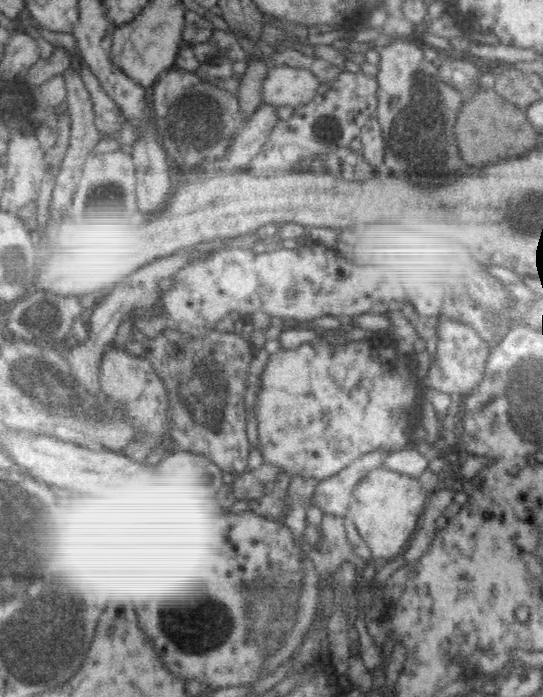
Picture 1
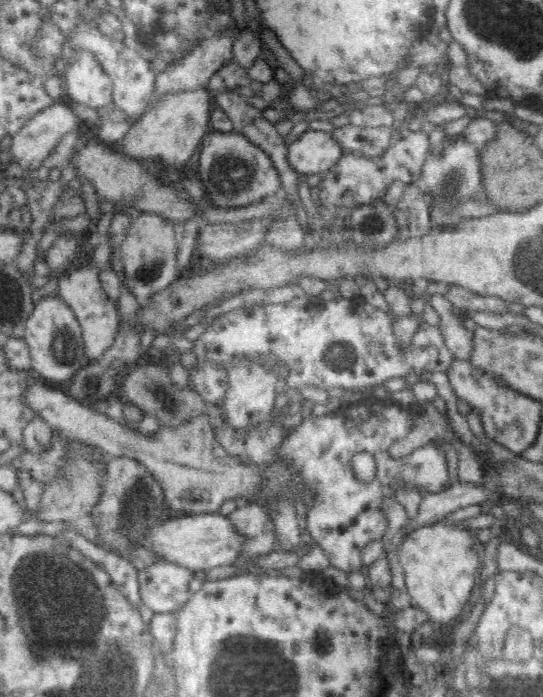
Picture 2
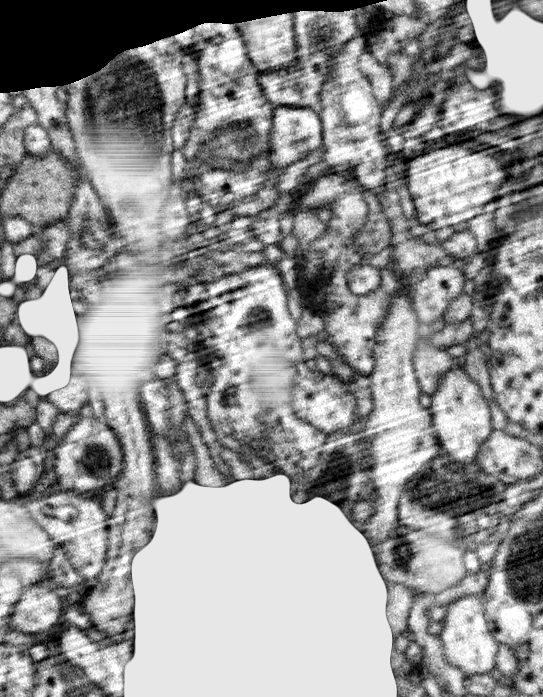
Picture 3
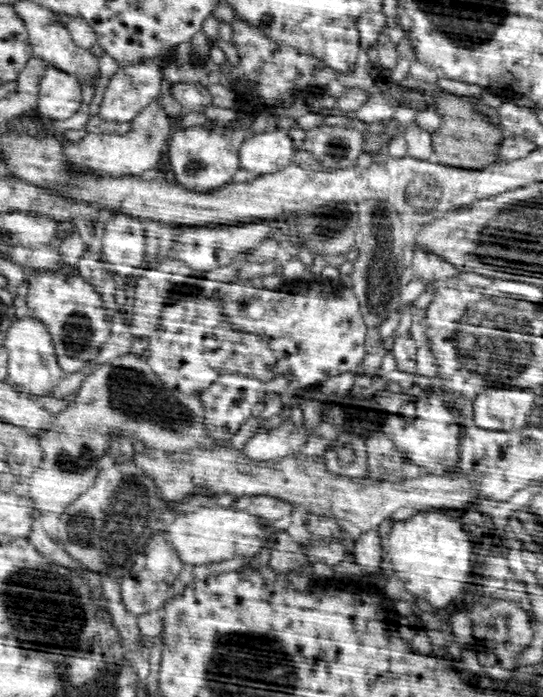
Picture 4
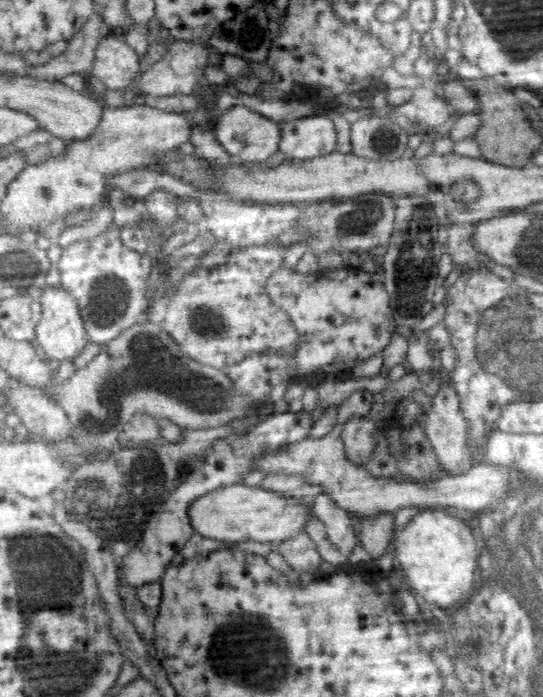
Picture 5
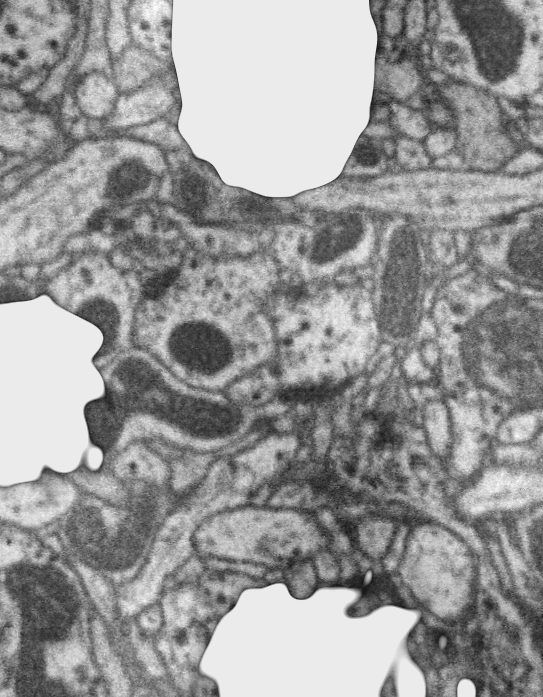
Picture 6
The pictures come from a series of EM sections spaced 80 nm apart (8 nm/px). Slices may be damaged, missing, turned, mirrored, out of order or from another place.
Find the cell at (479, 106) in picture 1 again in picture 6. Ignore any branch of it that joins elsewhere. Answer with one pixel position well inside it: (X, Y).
(481, 140)

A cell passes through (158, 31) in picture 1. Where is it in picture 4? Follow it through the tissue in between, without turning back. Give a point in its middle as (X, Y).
(117, 155)

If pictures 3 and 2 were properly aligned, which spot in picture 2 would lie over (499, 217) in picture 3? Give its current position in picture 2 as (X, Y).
(400, 610)

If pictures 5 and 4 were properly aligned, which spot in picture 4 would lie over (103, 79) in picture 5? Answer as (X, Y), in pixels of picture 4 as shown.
(51, 114)

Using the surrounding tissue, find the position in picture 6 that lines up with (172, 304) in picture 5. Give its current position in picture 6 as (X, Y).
(163, 330)

